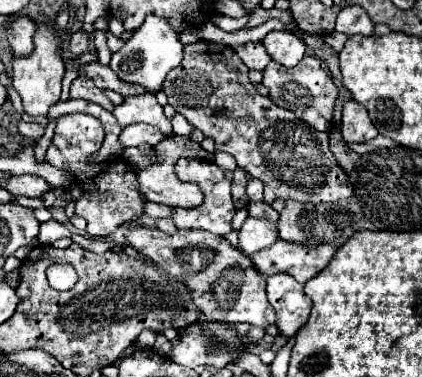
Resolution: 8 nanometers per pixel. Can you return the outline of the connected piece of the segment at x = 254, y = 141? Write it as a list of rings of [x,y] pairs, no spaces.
[[[211,41],[189,43],[183,49],[183,61],[179,67],[167,73],[163,81],[163,91],[169,105],[175,107],[195,129],[201,129],[205,137],[215,139],[217,151],[227,151],[237,159],[251,177],[265,183],[265,201],[273,203],[279,199],[295,199],[301,203],[337,203],[341,199],[353,197],[353,187],[347,181],[347,173],[339,167],[333,153],[329,151],[329,133],[315,131],[299,121],[291,111],[277,107],[269,97],[259,95],[255,85],[249,81],[249,69],[237,57],[231,47],[217,45]]]

